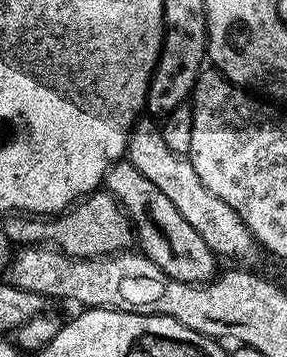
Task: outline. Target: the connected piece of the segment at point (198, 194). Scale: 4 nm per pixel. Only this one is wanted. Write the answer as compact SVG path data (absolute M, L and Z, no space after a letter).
M142 119L135 124L130 130L126 157L136 167L136 171L144 175L144 179L156 183L156 187L160 187L160 191L168 195L172 207L176 207L176 211L180 211L180 215L188 219L188 224L219 258L239 257L242 261L250 261L260 253L259 246L240 215L236 215L236 211L232 211L232 207L228 207L224 199L216 199L216 195L212 195L212 191L208 191L208 187L200 183L200 175L196 175L196 167L192 167L189 156L172 151L172 147L164 143L164 135L157 120Z

